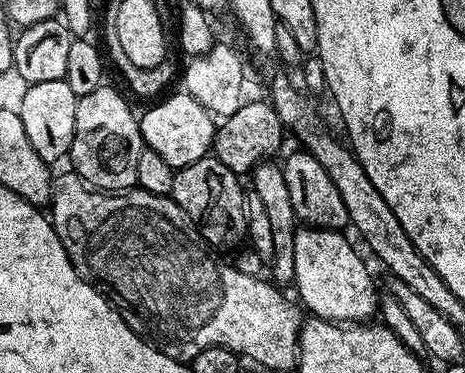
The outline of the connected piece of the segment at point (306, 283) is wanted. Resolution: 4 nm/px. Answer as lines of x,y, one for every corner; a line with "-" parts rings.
302,227
294,235
294,254
296,271
292,282
298,288
297,300
315,317
335,323
366,323
377,314
379,294
374,294
374,281
370,278
370,269
362,262
362,257
350,246
347,234
333,229
311,229

